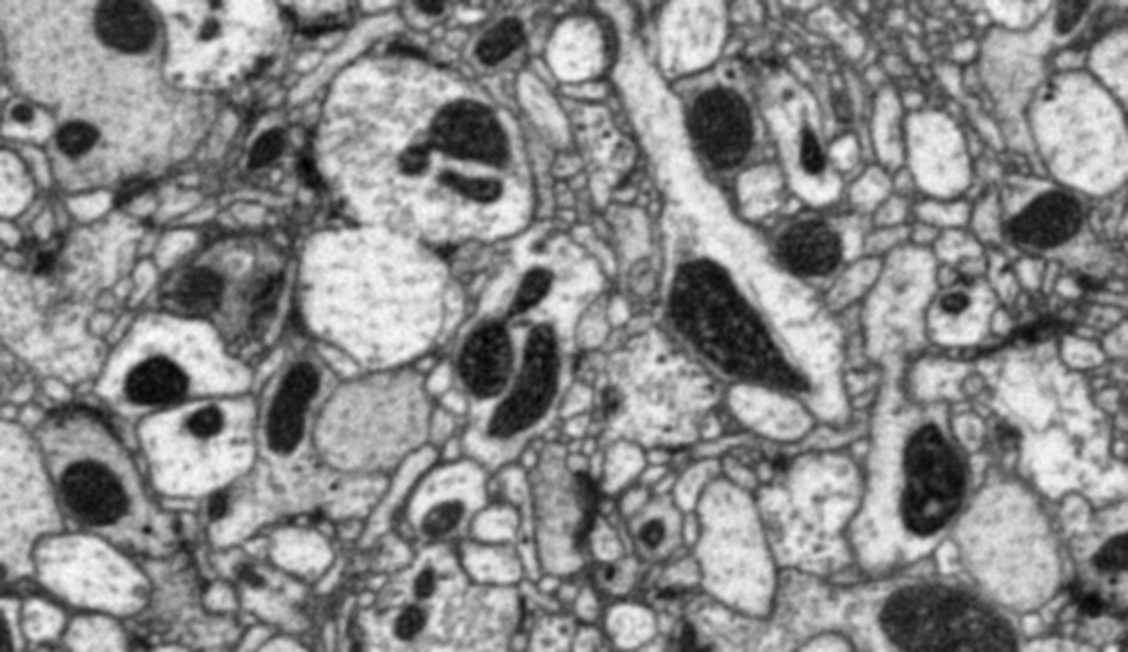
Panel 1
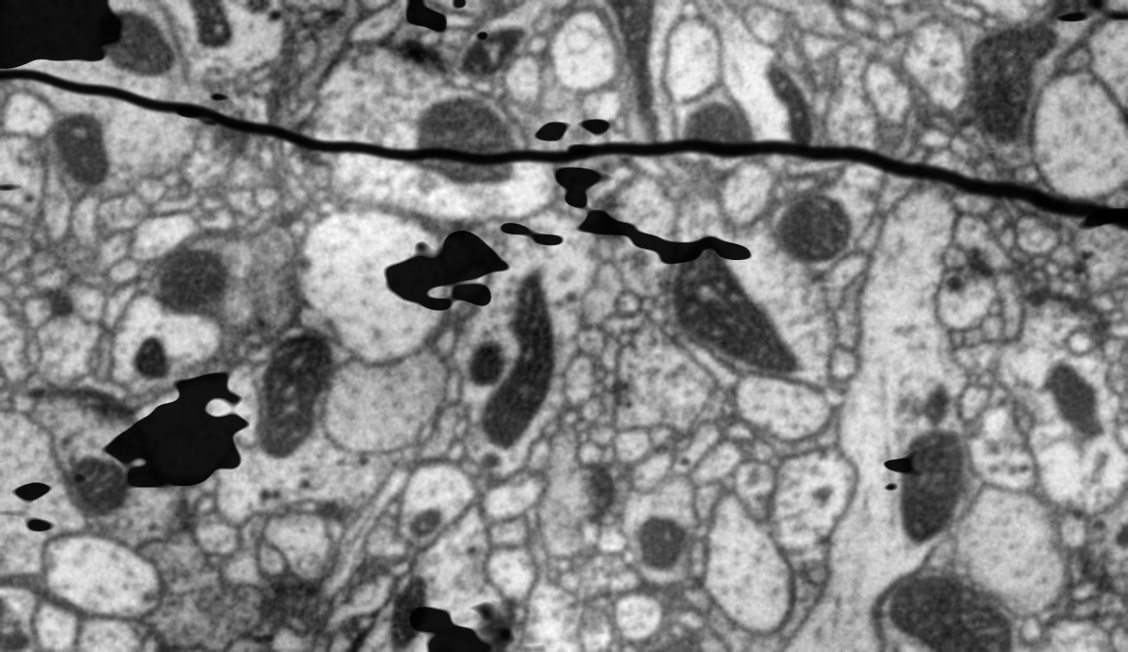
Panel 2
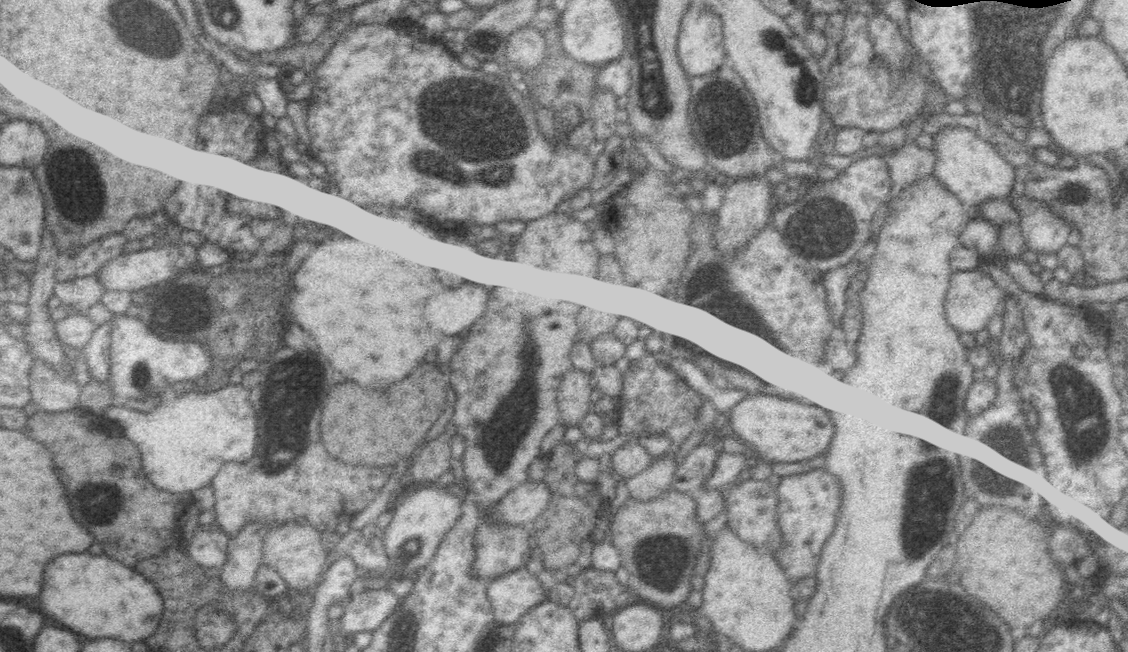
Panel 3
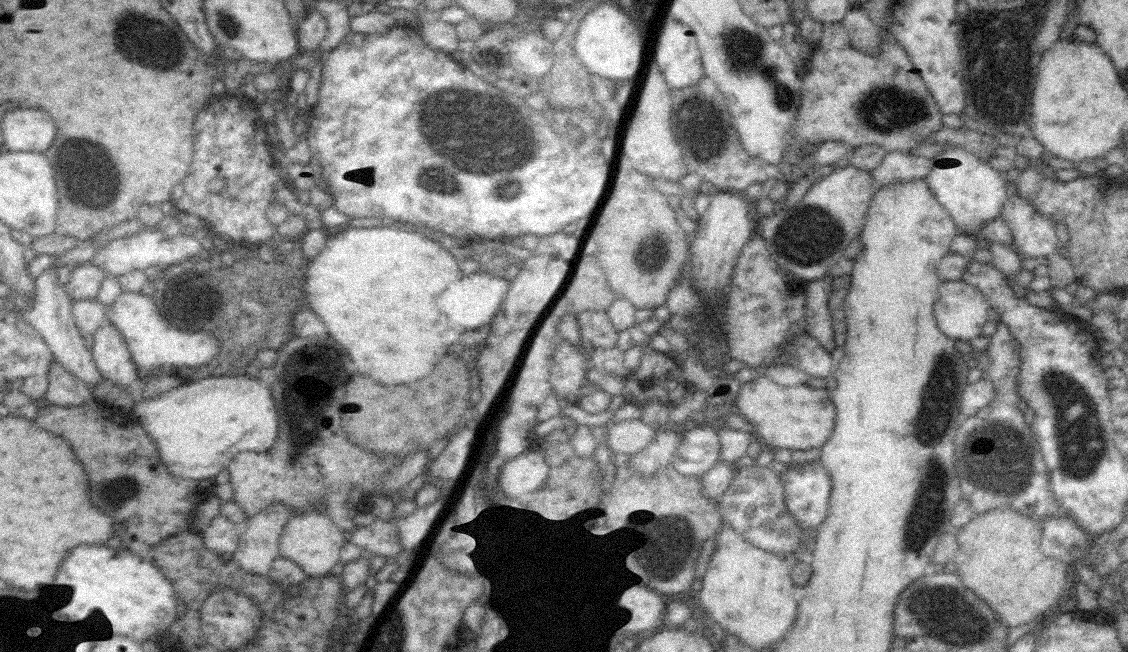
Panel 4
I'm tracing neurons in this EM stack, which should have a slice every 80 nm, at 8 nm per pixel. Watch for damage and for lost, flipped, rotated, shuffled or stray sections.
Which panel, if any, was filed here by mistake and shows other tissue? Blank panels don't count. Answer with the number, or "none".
none

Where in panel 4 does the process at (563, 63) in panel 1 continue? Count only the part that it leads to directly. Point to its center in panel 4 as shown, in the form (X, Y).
(608, 45)

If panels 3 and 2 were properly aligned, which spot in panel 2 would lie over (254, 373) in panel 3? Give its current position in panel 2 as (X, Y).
(260, 350)

